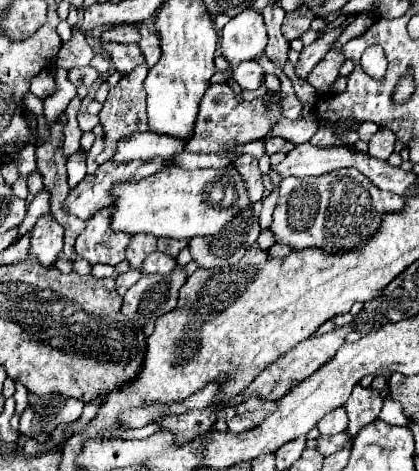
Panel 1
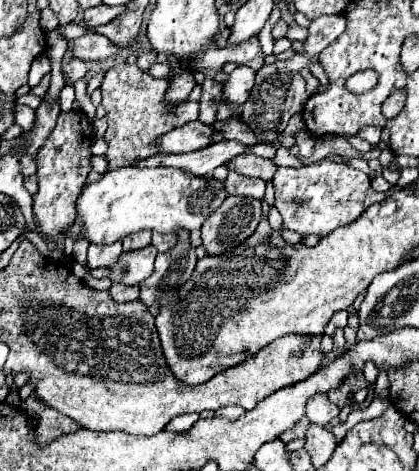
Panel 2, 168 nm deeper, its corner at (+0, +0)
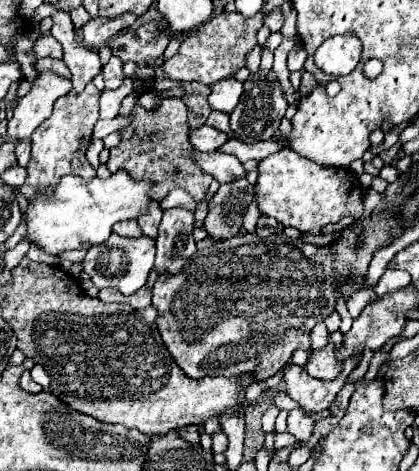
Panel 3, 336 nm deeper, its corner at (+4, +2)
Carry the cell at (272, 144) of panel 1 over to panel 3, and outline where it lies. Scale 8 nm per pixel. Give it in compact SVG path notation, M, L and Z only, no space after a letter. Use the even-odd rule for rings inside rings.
M211 112L209 118L207 118L207 124L221 130L221 132L229 132L231 134L231 128L229 128L229 114L225 112Z

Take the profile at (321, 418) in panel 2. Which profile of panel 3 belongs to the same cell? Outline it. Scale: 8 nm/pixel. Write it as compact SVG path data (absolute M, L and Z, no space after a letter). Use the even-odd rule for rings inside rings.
M348 358L343 363L341 376L337 376L337 380L331 382L323 382L317 378L311 378L305 368L301 366L293 366L287 364L281 370L281 380L285 382L285 392L299 402L299 406L303 406L309 412L323 412L331 406L333 398L337 396L337 392L343 388L345 379L359 364L359 360Z

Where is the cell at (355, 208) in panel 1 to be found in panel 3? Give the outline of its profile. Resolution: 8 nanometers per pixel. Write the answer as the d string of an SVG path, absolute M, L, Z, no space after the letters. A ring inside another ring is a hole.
M291 148L259 162L259 178L255 184L255 198L261 216L271 216L283 226L299 228L307 234L321 234L329 224L337 224L343 216L359 218L363 212L363 194L355 174L347 168L323 168L297 156Z

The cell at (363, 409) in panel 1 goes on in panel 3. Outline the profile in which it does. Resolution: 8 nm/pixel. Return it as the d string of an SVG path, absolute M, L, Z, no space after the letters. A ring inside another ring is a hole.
M333 332L329 334L329 344L325 348L309 352L309 360L305 364L309 376L321 380L333 380L341 372L343 366L335 360L335 350L341 346L341 340L343 340L341 332Z

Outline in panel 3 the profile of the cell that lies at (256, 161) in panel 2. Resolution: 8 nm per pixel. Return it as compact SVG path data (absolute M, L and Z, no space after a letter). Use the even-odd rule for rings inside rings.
M191 150L189 158L205 174L211 174L221 184L245 176L243 164L235 156L229 156L229 154L223 154L223 152L197 152L197 150Z

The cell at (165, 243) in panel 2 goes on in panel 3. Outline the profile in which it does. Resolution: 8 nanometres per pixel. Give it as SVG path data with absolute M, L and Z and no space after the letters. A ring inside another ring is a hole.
M159 202L155 204L149 204L149 212L145 212L145 216L139 216L139 228L145 236L153 236L157 238L157 228L159 228L159 222L161 222L161 208L159 208Z

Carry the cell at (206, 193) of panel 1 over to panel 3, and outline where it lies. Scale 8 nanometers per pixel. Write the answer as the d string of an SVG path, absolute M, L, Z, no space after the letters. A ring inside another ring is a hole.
M115 172L107 180L101 178L79 178L79 176L63 176L55 188L43 188L29 200L25 210L27 232L25 238L45 250L47 254L59 256L65 250L91 248L95 244L103 244L111 226L121 220L139 218L147 210L147 202L151 200L147 192L153 186L149 182L137 182L127 172Z

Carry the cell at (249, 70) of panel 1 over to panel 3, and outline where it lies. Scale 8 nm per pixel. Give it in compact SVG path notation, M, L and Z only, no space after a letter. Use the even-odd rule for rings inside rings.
M235 78L221 80L211 88L209 106L219 112L233 112L241 94L243 94L243 84L239 80L235 80Z

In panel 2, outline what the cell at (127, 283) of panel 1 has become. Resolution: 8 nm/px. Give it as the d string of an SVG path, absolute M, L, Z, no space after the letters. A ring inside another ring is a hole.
M115 282L115 284L109 288L109 292L111 292L111 298L113 298L115 302L131 302L131 300L137 300L137 296L139 296L139 286L125 286L125 284L121 284L121 282Z

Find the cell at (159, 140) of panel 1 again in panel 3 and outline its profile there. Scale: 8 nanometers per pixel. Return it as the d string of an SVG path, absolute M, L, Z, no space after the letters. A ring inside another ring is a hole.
M201 126L201 128L195 128L191 130L191 142L193 142L193 148L195 150L201 150L201 152L215 152L221 148L221 144L225 144L225 140L229 140L231 136L225 134L225 132L219 132L211 126Z

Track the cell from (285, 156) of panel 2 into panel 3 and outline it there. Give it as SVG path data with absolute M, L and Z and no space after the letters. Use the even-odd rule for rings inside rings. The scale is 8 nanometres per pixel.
M254 198L253 204L250 204L249 208L247 208L247 212L245 212L245 222L243 222L243 228L245 228L249 234L255 234L257 220L259 220L259 210L257 208L256 198Z

